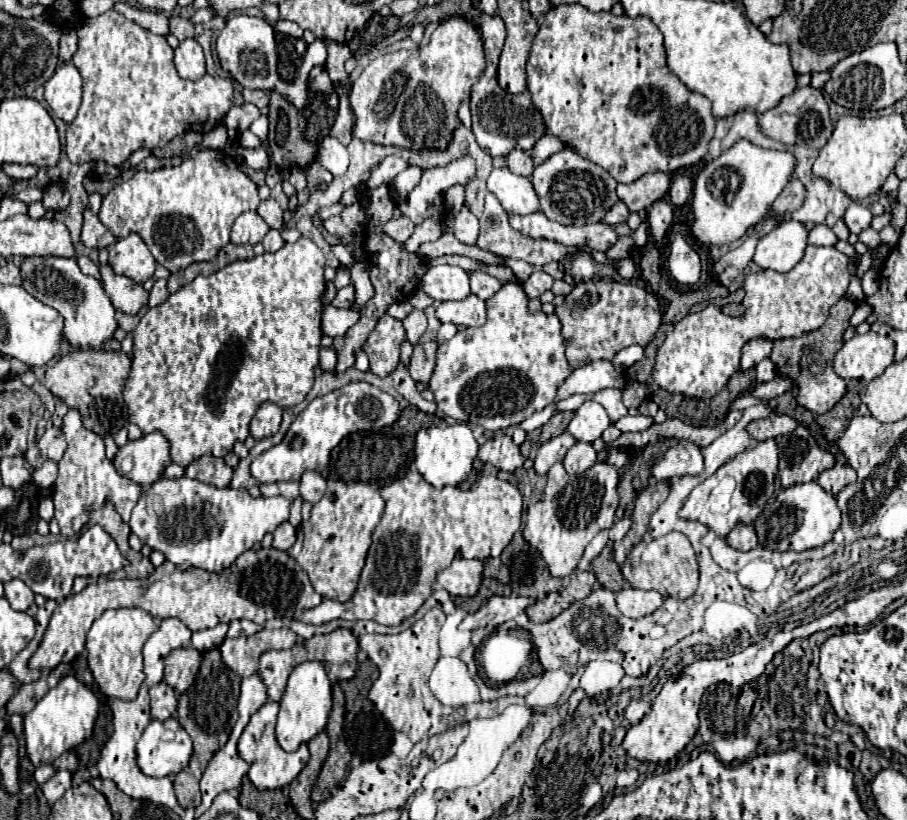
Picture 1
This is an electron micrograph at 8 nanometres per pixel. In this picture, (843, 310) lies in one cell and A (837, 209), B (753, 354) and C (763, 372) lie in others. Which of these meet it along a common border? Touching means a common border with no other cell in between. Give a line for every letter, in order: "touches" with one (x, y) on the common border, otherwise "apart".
A: apart
B: touches (771, 349)
C: touches (774, 365)

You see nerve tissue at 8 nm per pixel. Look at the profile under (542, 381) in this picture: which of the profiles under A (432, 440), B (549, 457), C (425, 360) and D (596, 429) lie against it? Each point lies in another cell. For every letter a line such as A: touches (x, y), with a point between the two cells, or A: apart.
A: touches (467, 424)
B: apart
C: touches (434, 364)
D: apart

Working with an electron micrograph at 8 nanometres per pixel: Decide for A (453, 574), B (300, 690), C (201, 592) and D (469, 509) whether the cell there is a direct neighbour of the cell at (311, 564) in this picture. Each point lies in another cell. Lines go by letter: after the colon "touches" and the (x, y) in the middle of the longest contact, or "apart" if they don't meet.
A: apart
B: apart
C: touches (307, 575)
D: touches (366, 552)

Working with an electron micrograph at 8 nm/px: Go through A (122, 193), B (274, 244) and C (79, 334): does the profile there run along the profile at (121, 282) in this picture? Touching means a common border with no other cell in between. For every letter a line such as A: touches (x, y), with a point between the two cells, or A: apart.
A: apart
B: apart
C: touches (108, 295)

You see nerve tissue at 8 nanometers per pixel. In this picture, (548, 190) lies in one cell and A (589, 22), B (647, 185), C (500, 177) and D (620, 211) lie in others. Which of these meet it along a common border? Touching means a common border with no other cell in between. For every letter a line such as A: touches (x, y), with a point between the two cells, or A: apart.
A: touches (592, 163)
B: touches (616, 192)
C: touches (535, 192)
D: touches (608, 210)

